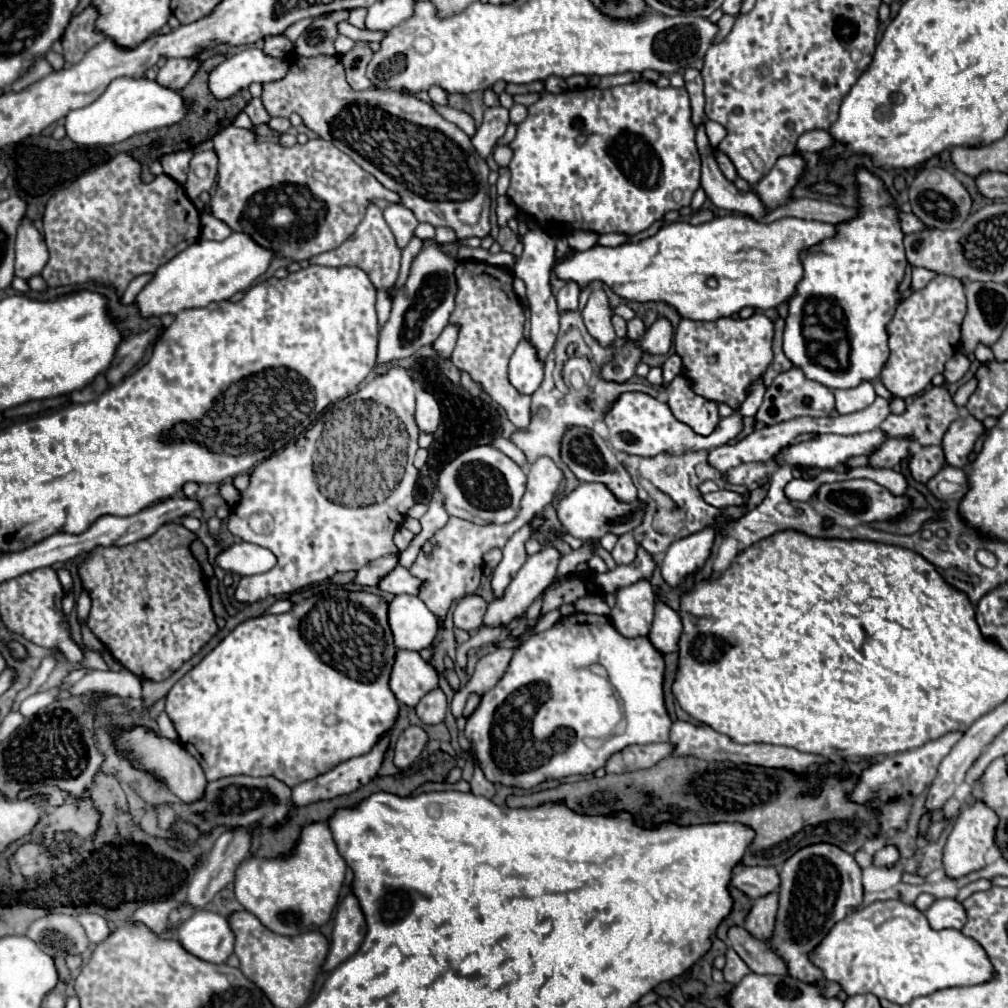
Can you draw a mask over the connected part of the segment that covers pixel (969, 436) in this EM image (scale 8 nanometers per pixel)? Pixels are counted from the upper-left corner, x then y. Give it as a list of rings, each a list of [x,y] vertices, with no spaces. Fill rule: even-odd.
[[[974,415],[954,421],[954,425],[950,425],[950,429],[946,431],[946,437],[942,441],[942,447],[946,453],[946,463],[952,467],[966,467],[970,461],[974,443],[982,433],[988,433],[988,429]]]

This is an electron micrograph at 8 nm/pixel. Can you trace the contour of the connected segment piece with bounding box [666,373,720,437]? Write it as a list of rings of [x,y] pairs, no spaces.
[[[676,375],[674,381],[666,387],[668,391],[668,407],[672,411],[672,415],[692,427],[694,433],[698,435],[710,435],[720,417],[718,417],[718,405],[714,405],[714,401],[706,401],[704,397],[698,397],[690,385],[686,385],[686,377]]]

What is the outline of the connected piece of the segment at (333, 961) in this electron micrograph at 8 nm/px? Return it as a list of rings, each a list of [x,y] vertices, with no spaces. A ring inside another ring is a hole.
[[[348,893],[344,901],[338,905],[338,911],[334,917],[332,947],[322,965],[322,971],[332,971],[340,963],[350,959],[358,951],[358,945],[362,943],[364,935],[366,935],[366,921],[362,917],[360,905],[356,897]]]

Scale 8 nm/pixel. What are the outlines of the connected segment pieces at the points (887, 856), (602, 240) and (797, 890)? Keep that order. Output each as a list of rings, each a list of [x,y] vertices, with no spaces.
[[[886,845],[886,847],[882,847],[880,851],[876,851],[872,863],[874,863],[874,867],[890,869],[890,867],[894,867],[898,861],[900,861],[900,853],[898,853],[898,849],[896,849],[894,845]]]
[[[608,233],[608,235],[600,235],[596,243],[602,245],[602,247],[618,247],[618,245],[622,245],[626,239],[628,239],[628,237],[622,235],[622,233]]]
[[[810,845],[786,861],[780,871],[780,907],[774,933],[766,941],[788,965],[788,975],[822,985],[824,973],[810,961],[810,953],[828,931],[862,903],[862,869],[854,857],[834,845]]]

